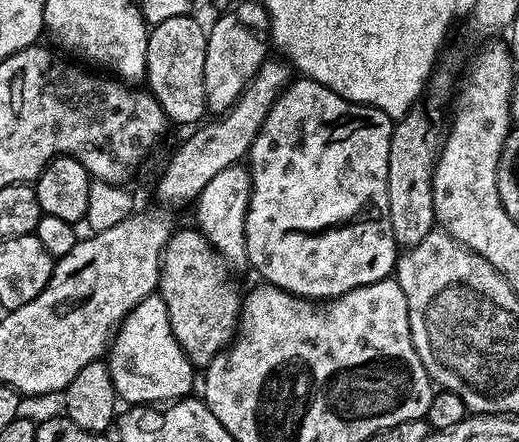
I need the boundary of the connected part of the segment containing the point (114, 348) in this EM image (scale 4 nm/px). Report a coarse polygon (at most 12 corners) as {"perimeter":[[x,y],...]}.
{"perimeter":[[157,292],[135,304],[107,351],[118,399],[194,393]]}

